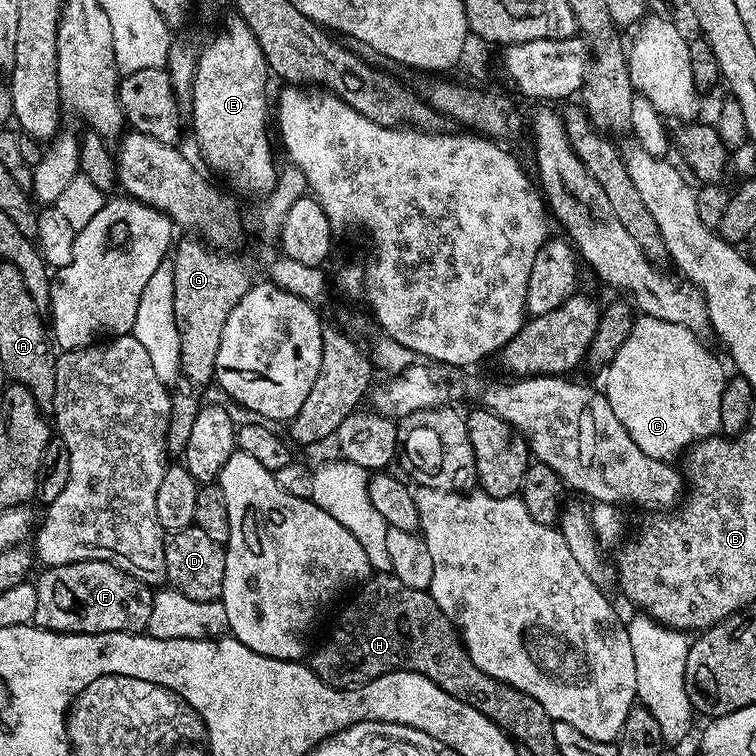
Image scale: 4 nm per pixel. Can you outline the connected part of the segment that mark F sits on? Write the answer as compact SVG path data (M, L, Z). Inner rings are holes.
M83 560L44 568L41 573L34 580L35 627L78 636L97 636L103 632L140 634L145 631L150 620L153 589L118 566L101 560Z

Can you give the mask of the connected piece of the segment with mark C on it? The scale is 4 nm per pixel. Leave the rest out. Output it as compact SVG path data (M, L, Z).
M640 314L633 319L626 342L622 342L618 354L603 373L602 391L610 402L610 410L626 426L630 438L638 442L638 450L650 458L671 461L672 456L679 457L693 442L719 433L719 406L728 374L707 348L686 326Z

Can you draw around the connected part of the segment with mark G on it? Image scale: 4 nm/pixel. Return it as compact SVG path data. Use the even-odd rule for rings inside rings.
M192 239L196 240L184 240L181 244L179 241L175 245L170 263L174 270L174 322L178 326L180 343L180 376L188 379L194 387L200 388L203 384L213 383L216 375L216 355L218 346L222 342L222 326L226 326L226 318L230 318L230 310L238 306L240 299L252 287L254 277L242 257L228 256L232 254L209 246L203 239Z

